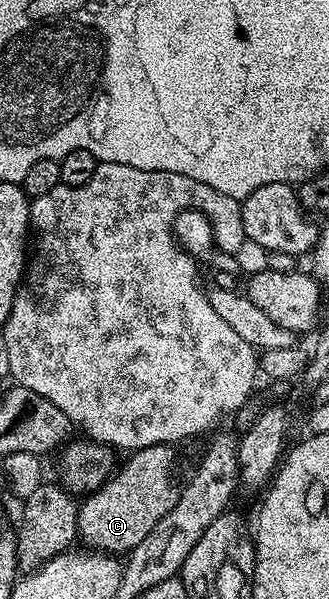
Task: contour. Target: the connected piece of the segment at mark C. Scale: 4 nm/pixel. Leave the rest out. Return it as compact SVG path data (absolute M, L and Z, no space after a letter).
M152 445L142 449L134 449L128 454L125 462L116 466L115 472L108 481L103 482L94 493L88 494L77 507L77 535L80 544L98 553L110 555L127 555L144 537L150 533L155 523L175 507L179 492L179 481L173 478L173 464L177 461L178 450L172 445Z

